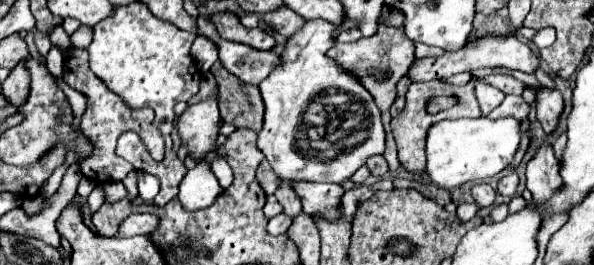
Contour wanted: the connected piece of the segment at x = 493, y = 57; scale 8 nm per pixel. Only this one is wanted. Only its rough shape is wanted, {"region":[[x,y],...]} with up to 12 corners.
{"region":[[484,37],[442,57],[416,59],[410,81],[480,67],[534,73],[538,57],[510,37]]}

